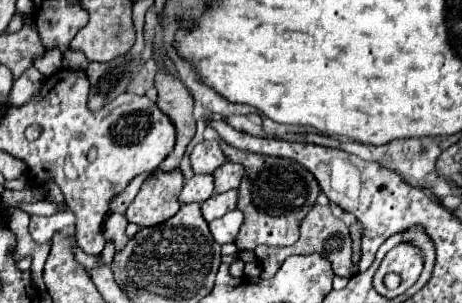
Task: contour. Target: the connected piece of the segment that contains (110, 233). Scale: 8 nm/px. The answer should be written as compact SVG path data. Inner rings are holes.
M109 214L105 220L105 226L103 226L103 236L107 240L113 240L117 250L121 250L127 242L125 228L127 228L127 218L123 214Z

